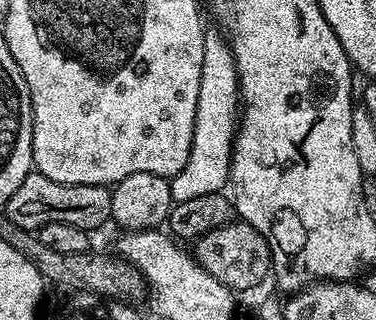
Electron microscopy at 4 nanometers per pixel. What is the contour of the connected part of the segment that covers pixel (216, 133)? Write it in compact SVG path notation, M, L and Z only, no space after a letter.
M212 26L207 27L204 67L200 69L200 98L196 98L196 122L192 130L192 148L184 166L170 180L170 193L175 202L200 198L200 194L220 192L227 187L230 180L230 157L236 141L236 123L240 116L239 106L240 89L234 49L223 33L221 36Z

